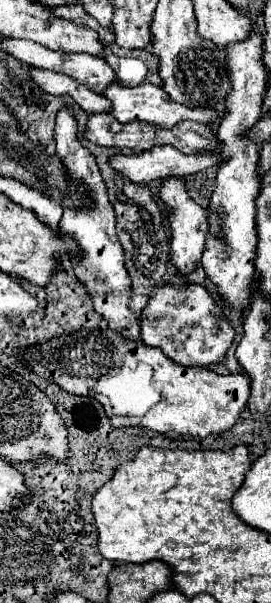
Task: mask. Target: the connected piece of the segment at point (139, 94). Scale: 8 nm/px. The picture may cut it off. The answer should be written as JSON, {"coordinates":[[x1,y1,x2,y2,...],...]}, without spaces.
{"coordinates":[[112,83,104,91,104,97,112,101,112,111,110,113,120,123,142,121,142,123,150,123,150,125,156,125,156,127,162,127,162,129,170,129,178,121,184,121,184,119,190,119,190,121,196,121,196,123,204,123,204,125,218,123,222,119,222,115,216,109,188,109,186,105,176,103,174,99,170,99,166,95,166,91,162,91,162,87,156,87,152,83,142,83,142,85,136,85,136,87,124,87,120,83]]}

